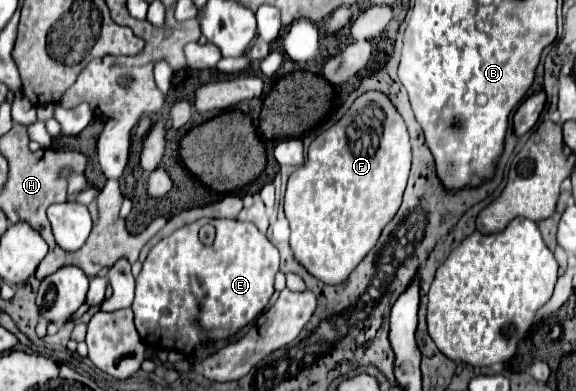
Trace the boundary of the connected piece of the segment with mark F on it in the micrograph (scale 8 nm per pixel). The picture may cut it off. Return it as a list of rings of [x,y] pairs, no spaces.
[[[362,94],[340,122],[336,122],[310,144],[306,162],[290,174],[284,198],[284,214],[292,230],[290,248],[296,262],[302,264],[310,276],[322,280],[324,284],[342,284],[372,250],[384,226],[398,212],[408,172],[410,142],[402,116],[396,112],[396,108],[392,108],[384,94]]]

